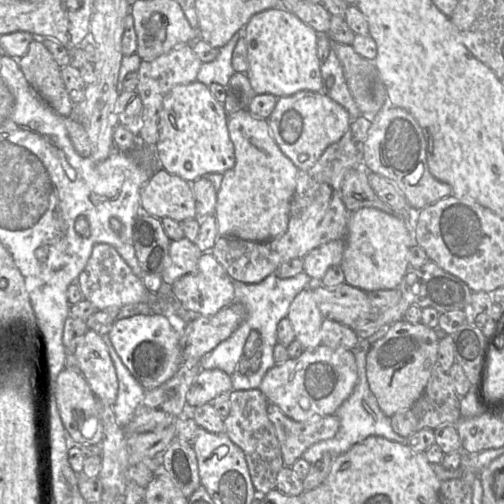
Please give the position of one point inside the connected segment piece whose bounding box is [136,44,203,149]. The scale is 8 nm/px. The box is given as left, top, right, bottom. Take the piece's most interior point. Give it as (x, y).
(180, 65)

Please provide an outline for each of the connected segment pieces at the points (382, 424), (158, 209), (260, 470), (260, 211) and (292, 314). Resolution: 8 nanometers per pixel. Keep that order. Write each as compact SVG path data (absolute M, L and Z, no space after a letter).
M383 325L376 333L366 339L360 339L358 344L352 349L356 359L358 368L358 382L351 395L337 409L336 414L340 418L340 429L335 437L320 441L310 446L302 455L302 457L313 464L320 460L324 453L335 454L336 456L345 453L353 445L365 440L369 436L381 436L389 440L402 444L407 444L408 439L397 434L390 422L390 418L386 416L379 407L375 395L372 393L367 379L367 355L372 344L384 337L390 325Z
M163 168L157 169L142 189L140 206L145 212L159 219L169 217L182 222L185 219L197 217L192 184L177 175L170 174Z
M259 388L231 391L230 413L224 419L225 432L244 449L253 486L261 493L268 493L276 488L277 475L285 465L275 427L268 417L268 404L266 396Z
M247 108L228 116L228 131L234 145L235 166L223 174L217 192L215 217L219 236L264 242L282 236L288 228L290 204L299 169L275 142L268 120L252 116Z
M313 287L303 289L292 301L288 316L295 339L305 349L314 349L322 344L322 323L324 317L314 299Z

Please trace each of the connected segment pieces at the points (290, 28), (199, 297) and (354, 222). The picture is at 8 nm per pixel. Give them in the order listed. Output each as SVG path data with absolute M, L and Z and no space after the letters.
M282 6L259 12L245 25L249 68L245 73L256 94L283 97L299 91L321 92L321 62L317 56L319 34Z
M209 251L201 254L196 270L177 279L171 290L186 310L211 316L235 301L234 281Z
M374 207L349 215L341 266L345 282L365 292L397 289L409 265L408 252L417 244L403 219Z

